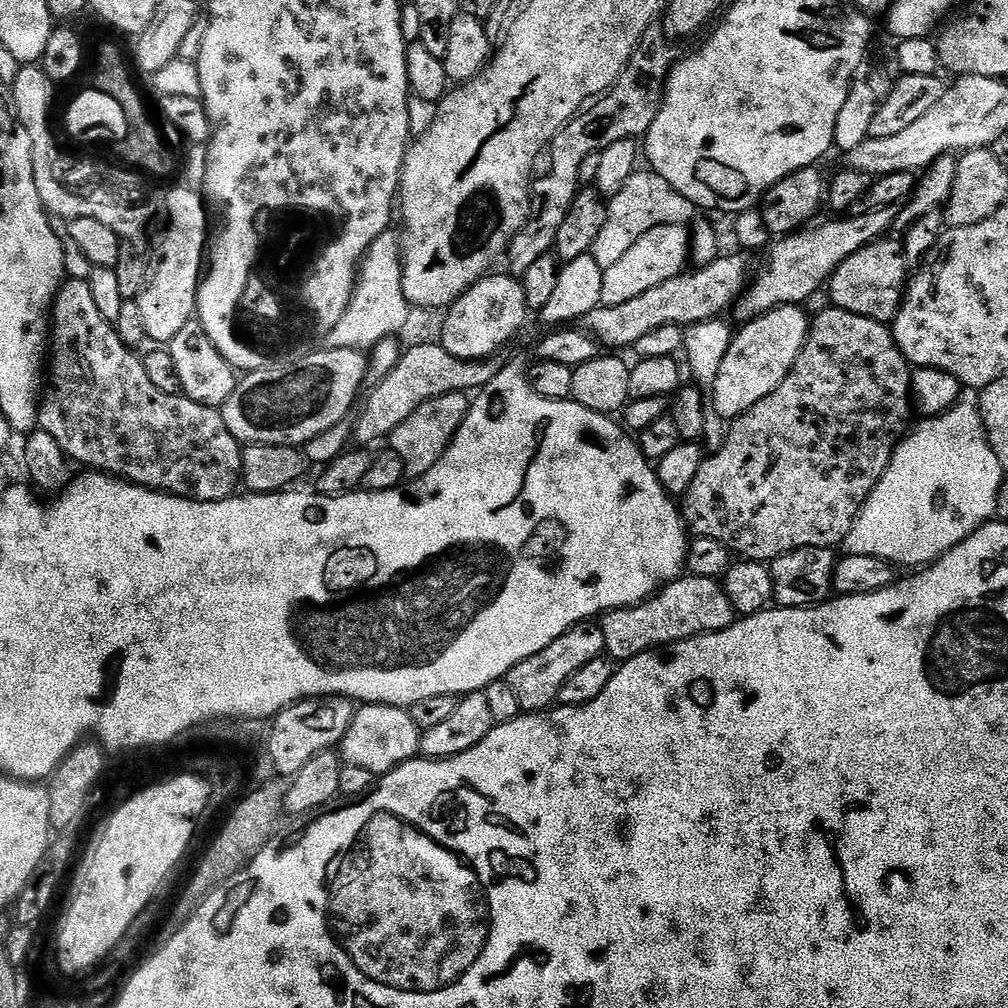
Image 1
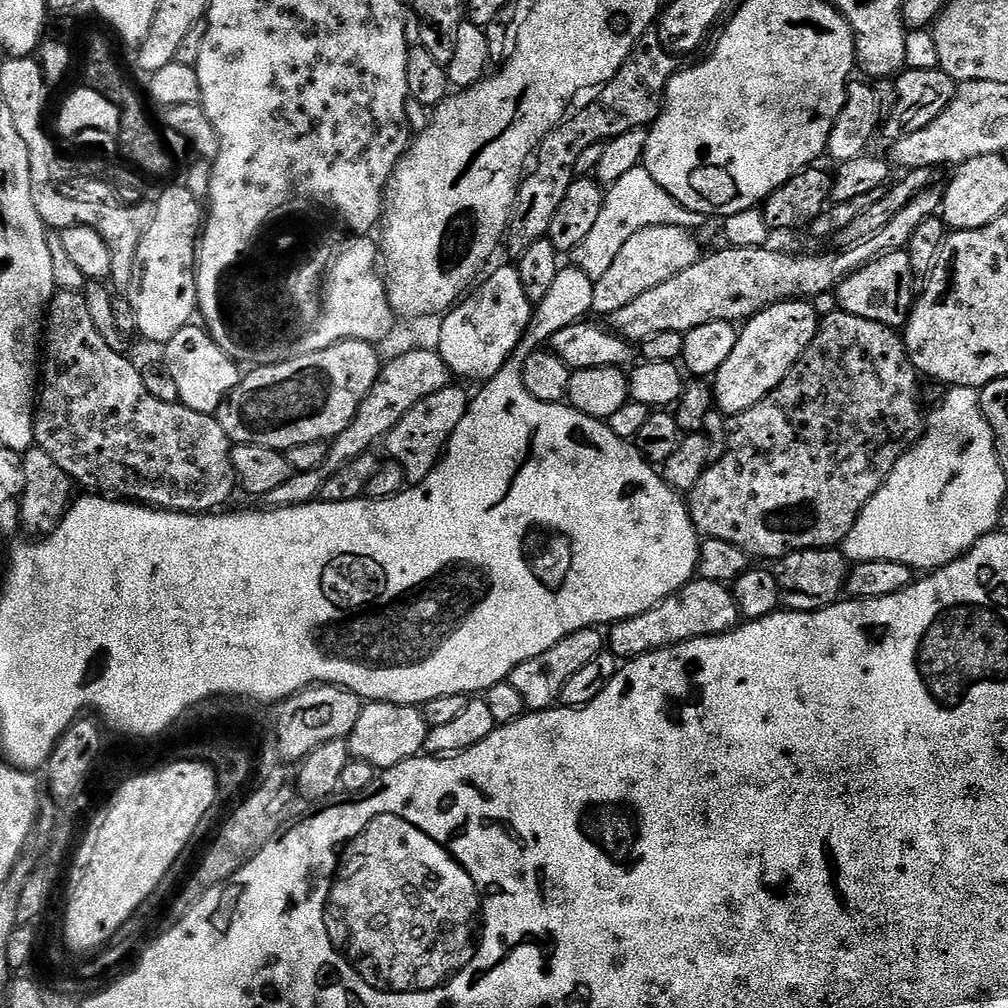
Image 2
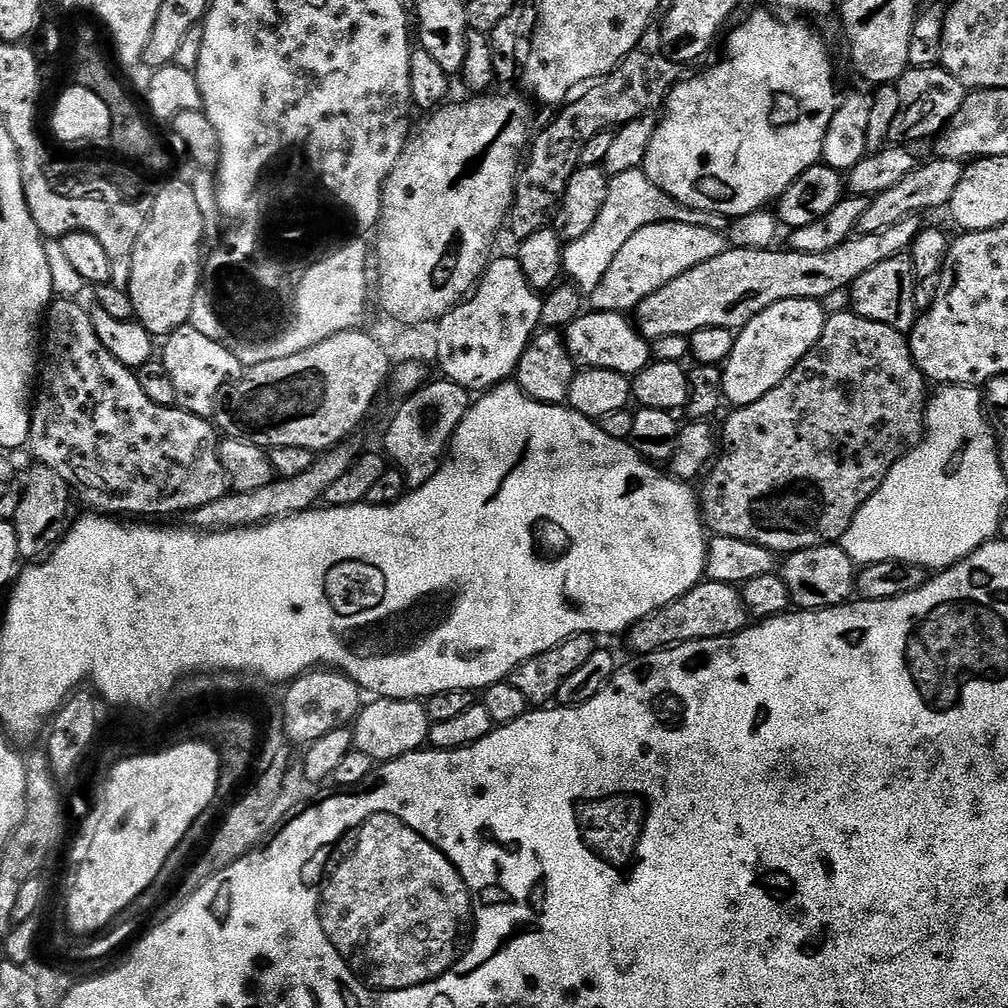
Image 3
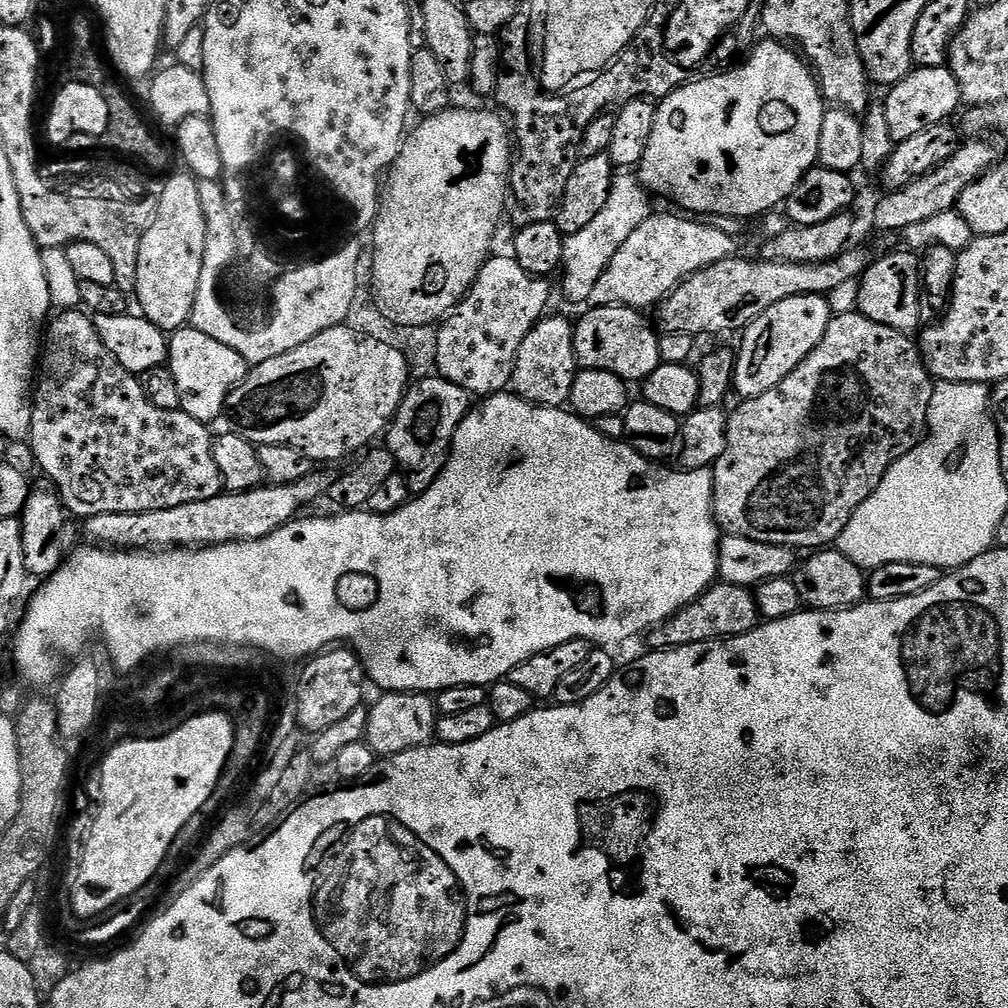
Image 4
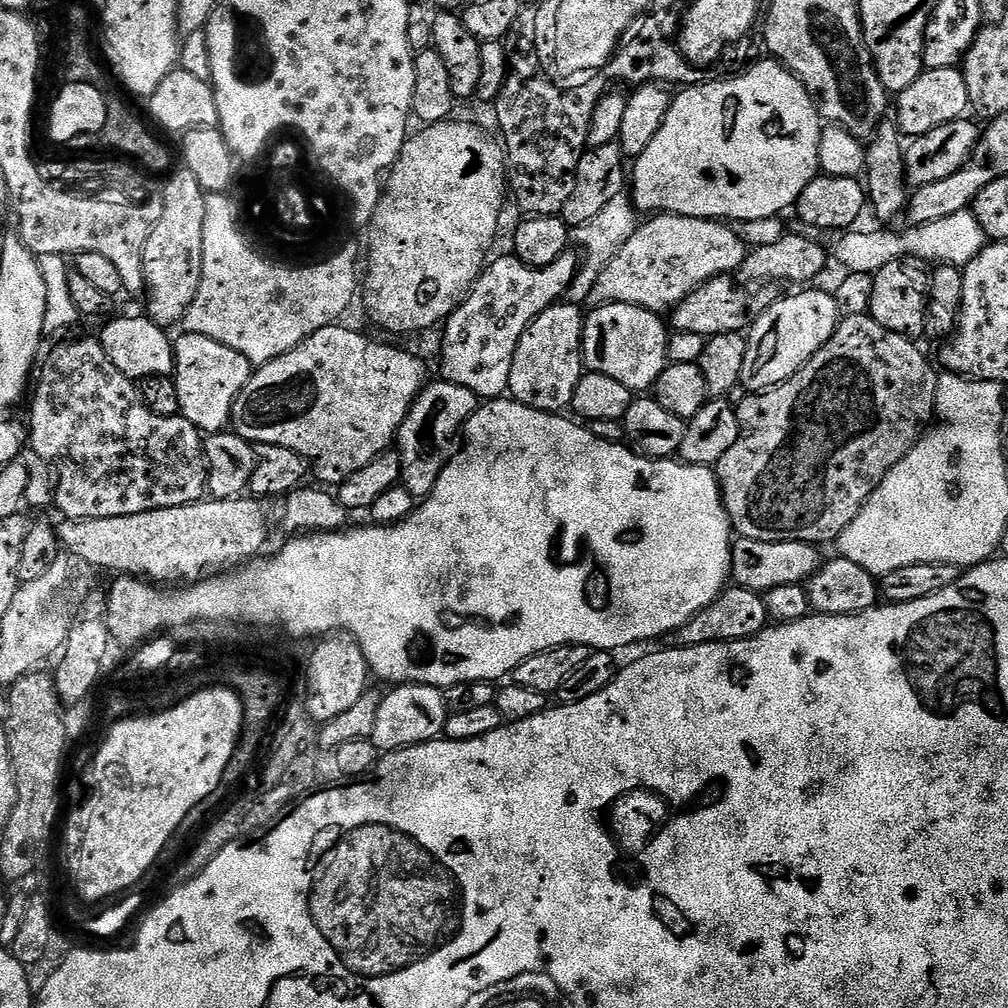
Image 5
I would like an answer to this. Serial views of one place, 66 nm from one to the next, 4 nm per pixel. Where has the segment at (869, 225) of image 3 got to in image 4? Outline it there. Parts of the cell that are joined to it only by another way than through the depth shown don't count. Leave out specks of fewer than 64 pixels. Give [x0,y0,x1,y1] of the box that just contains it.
[876,138,998,233]

